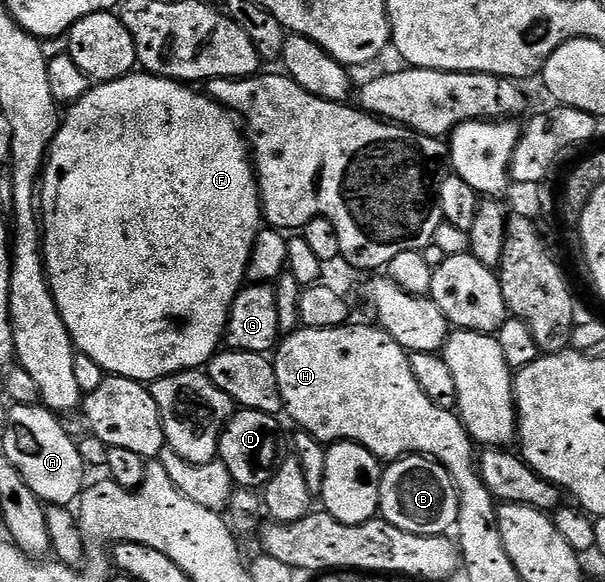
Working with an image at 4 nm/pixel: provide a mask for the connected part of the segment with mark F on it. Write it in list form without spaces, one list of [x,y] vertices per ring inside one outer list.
[[[137,70],[128,76],[118,78],[114,82],[105,84],[97,83],[85,94],[77,104],[71,105],[63,113],[60,128],[56,131],[56,137],[52,143],[51,150],[48,151],[48,158],[44,165],[44,175],[42,183],[38,189],[38,203],[42,209],[42,227],[44,230],[44,266],[48,270],[48,285],[52,287],[52,293],[56,299],[58,310],[62,314],[62,322],[70,334],[72,343],[79,355],[94,358],[98,366],[104,369],[105,373],[141,382],[151,382],[163,376],[172,376],[176,372],[191,372],[200,370],[207,365],[208,361],[221,351],[225,343],[224,332],[228,329],[228,315],[232,309],[234,298],[239,294],[240,289],[245,287],[248,274],[248,263],[252,257],[252,247],[256,241],[262,227],[262,209],[260,207],[260,185],[256,179],[256,169],[254,161],[250,155],[250,145],[238,123],[237,117],[229,112],[224,105],[213,100],[211,96],[203,91],[195,92],[195,87],[178,80],[167,80],[161,76],[151,76],[146,71]]]

